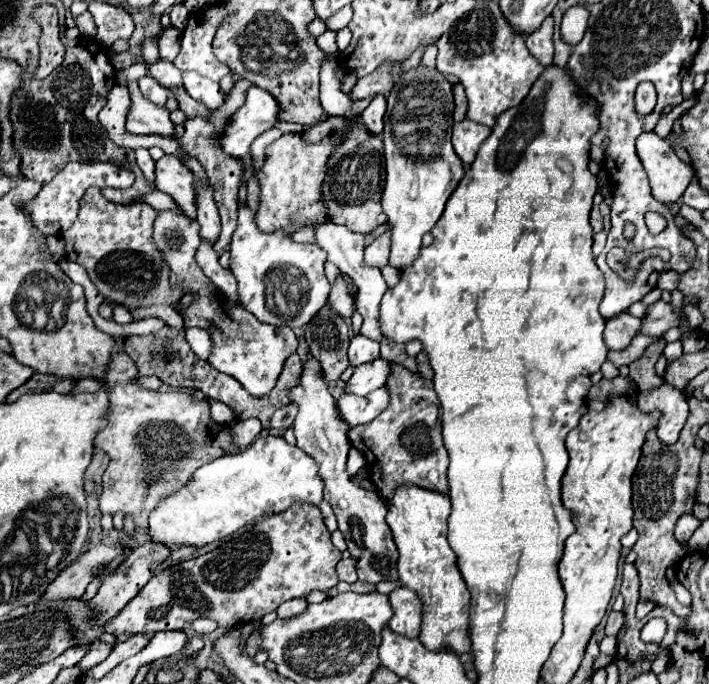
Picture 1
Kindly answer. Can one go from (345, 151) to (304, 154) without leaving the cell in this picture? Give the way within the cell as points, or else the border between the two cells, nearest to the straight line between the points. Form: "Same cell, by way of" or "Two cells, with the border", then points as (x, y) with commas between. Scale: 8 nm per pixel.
Two cells, with the border (301, 134), (301, 140), (310, 145), (322, 142), (326, 137), (339, 137), (335, 149), (327, 160), (326, 176), (321, 186), (321, 204), (325, 208)

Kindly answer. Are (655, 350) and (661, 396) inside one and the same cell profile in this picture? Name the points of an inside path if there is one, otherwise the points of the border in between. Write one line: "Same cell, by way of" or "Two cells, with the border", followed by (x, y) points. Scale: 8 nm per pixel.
Two cells, with the border (638, 391), (644, 392), (645, 390), (653, 389), (655, 386), (660, 386), (663, 380)

